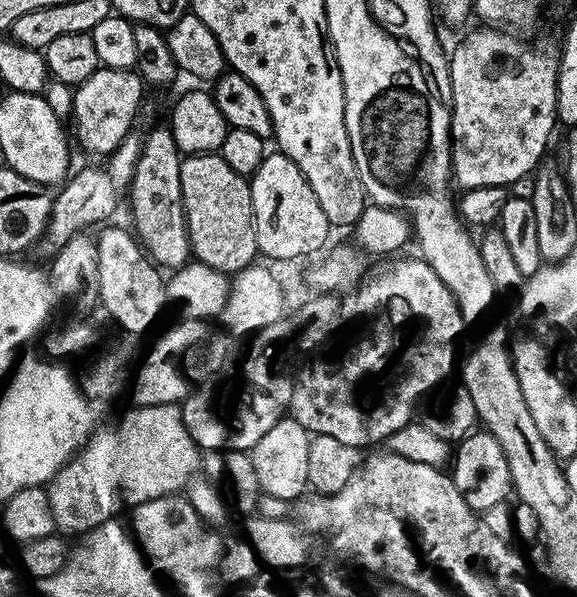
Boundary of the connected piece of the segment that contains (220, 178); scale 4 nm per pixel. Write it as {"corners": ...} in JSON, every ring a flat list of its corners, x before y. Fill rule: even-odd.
{"corners":[[188,155,182,160,181,197,191,254,198,262,228,277,256,262,259,246,255,240,251,185,244,176,229,169,222,155]]}

